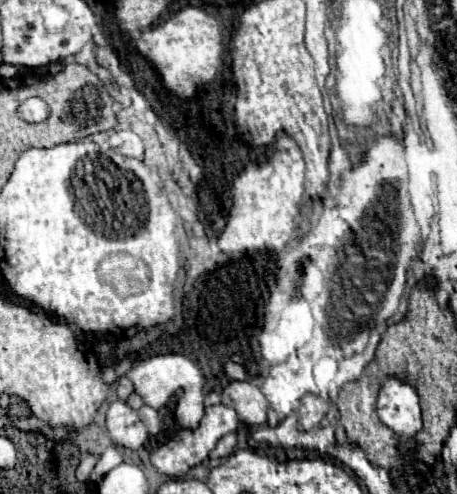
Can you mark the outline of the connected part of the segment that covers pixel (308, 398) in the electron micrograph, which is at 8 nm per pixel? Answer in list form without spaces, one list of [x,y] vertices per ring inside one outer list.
[[[304,395],[302,405],[298,409],[298,427],[302,427],[302,431],[314,429],[316,425],[320,425],[326,411],[328,411],[326,401],[322,401],[316,395]]]

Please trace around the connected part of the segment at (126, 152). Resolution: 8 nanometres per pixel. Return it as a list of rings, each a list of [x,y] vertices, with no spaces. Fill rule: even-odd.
[[[114,131],[114,133],[110,135],[108,143],[110,143],[110,147],[112,147],[114,151],[118,151],[118,153],[124,155],[124,157],[142,159],[142,155],[144,155],[144,143],[142,143],[142,139],[140,139],[136,133],[132,133],[132,131]]]

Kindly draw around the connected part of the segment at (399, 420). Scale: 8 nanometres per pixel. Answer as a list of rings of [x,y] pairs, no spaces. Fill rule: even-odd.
[[[402,379],[384,381],[378,393],[378,415],[400,437],[412,437],[422,429],[418,393]]]

